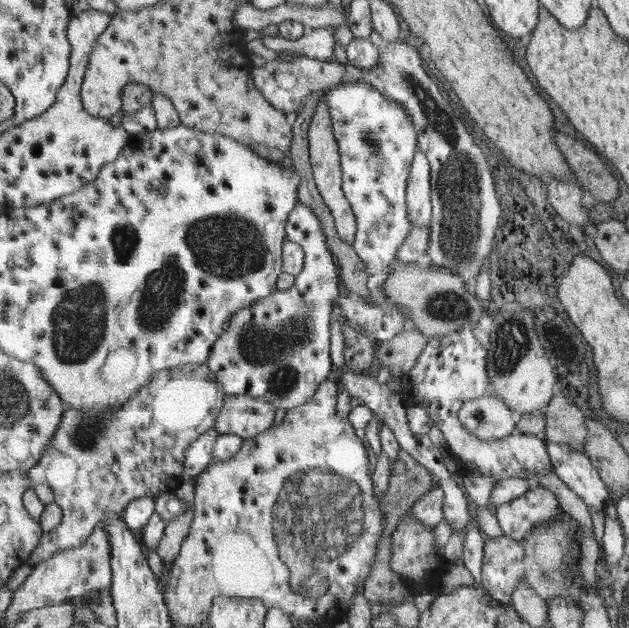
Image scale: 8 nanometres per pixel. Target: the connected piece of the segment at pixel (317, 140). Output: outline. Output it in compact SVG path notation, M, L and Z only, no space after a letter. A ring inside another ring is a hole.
M323 95L319 98L319 106L317 106L317 110L315 110L315 115L313 116L313 122L311 122L309 137L310 159L317 187L336 219L339 235L353 243L353 239L356 237L358 230L358 223L356 220L356 213L353 211L353 206L343 189L343 169L341 167L340 145L337 143L337 138L335 137L333 116L331 116L331 110L329 110L327 95Z

